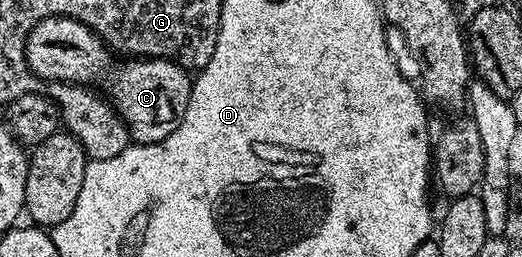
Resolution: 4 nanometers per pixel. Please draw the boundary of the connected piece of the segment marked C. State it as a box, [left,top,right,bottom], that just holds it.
[24,16,193,144]

